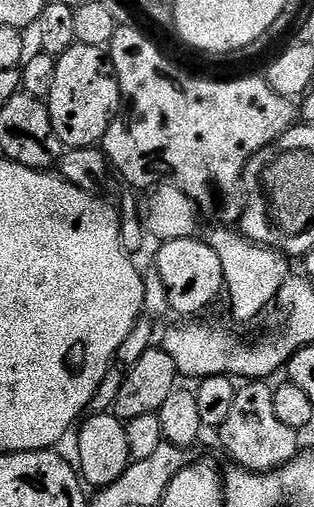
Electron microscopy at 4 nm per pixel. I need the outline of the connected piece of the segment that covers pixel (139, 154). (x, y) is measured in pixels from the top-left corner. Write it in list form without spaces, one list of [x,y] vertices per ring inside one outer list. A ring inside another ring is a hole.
[[[117,27],[114,38],[108,43],[106,55],[112,65],[113,73],[117,82],[120,83],[120,98],[123,104],[122,112],[128,115],[128,120],[113,119],[111,126],[106,130],[102,141],[102,151],[108,157],[108,163],[128,184],[133,184],[136,188],[151,190],[161,182],[167,182],[178,186],[192,199],[197,206],[199,215],[207,218],[209,216],[212,222],[219,222],[224,226],[232,226],[239,221],[242,211],[242,181],[244,179],[244,168],[248,164],[248,159],[265,148],[266,145],[272,144],[283,132],[293,127],[298,120],[298,108],[295,103],[287,96],[280,96],[271,86],[268,85],[267,79],[260,78],[255,80],[254,77],[248,76],[245,80],[199,80],[196,76],[191,76],[188,72],[183,72],[180,68],[175,68],[166,57],[160,53],[160,48],[152,40],[147,40],[142,33],[136,28]]]

